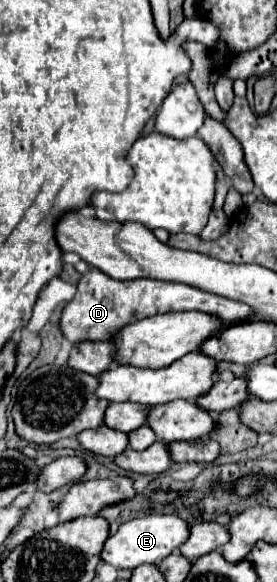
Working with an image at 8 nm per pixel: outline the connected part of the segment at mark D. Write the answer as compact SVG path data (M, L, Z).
M97 268L87 270L79 284L77 284L77 294L73 300L65 306L63 316L61 316L61 332L69 342L83 342L83 340L111 340L117 328L123 328L127 324L133 324L137 320L155 316L155 314L165 314L165 312L187 312L187 310L197 310L205 312L211 316L217 316L223 322L239 322L239 320L249 320L253 318L253 310L237 300L229 300L223 296L213 296L209 292L191 288L187 284L179 282L163 282L163 280L115 280Z

